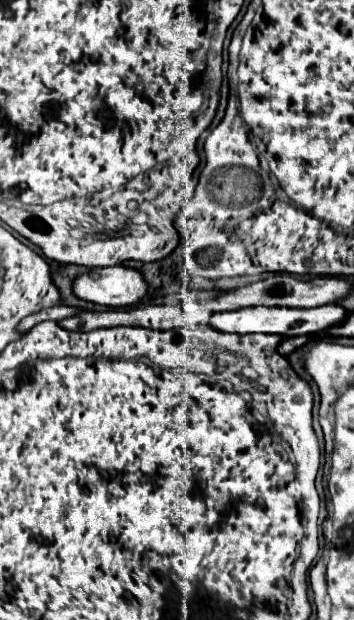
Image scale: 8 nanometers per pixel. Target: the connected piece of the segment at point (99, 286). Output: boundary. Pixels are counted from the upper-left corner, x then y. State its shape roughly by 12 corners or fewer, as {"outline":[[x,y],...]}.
{"outline":[[132,267],[80,275],[74,293],[90,303],[124,307],[148,293]]}

